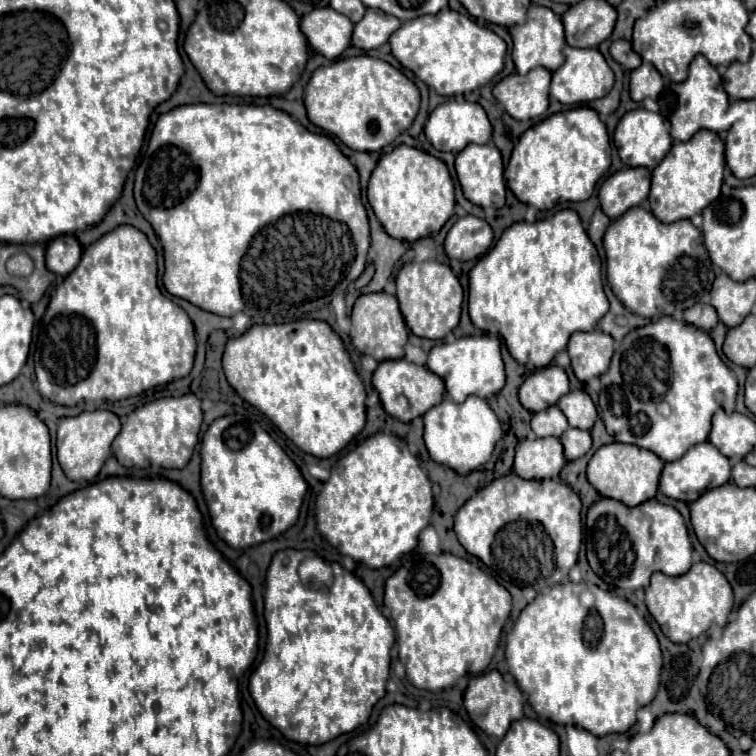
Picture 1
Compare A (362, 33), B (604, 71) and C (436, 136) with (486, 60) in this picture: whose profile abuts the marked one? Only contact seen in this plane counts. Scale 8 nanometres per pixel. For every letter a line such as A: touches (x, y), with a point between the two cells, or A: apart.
A: touches (393, 32)
B: apart
C: touches (454, 96)

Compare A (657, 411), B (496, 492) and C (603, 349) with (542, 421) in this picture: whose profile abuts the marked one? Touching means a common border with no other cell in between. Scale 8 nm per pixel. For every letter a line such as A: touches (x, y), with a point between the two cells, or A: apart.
A: apart
B: apart
C: apart

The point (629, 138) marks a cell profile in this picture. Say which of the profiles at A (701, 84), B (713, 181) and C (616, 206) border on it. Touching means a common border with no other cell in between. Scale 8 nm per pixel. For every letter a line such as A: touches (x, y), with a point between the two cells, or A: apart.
A: touches (668, 126)
B: touches (663, 157)
C: touches (638, 166)

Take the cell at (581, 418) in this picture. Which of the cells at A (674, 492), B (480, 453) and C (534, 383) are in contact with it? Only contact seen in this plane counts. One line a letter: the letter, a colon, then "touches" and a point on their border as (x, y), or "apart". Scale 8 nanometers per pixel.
A: apart
B: apart
C: touches (561, 396)

